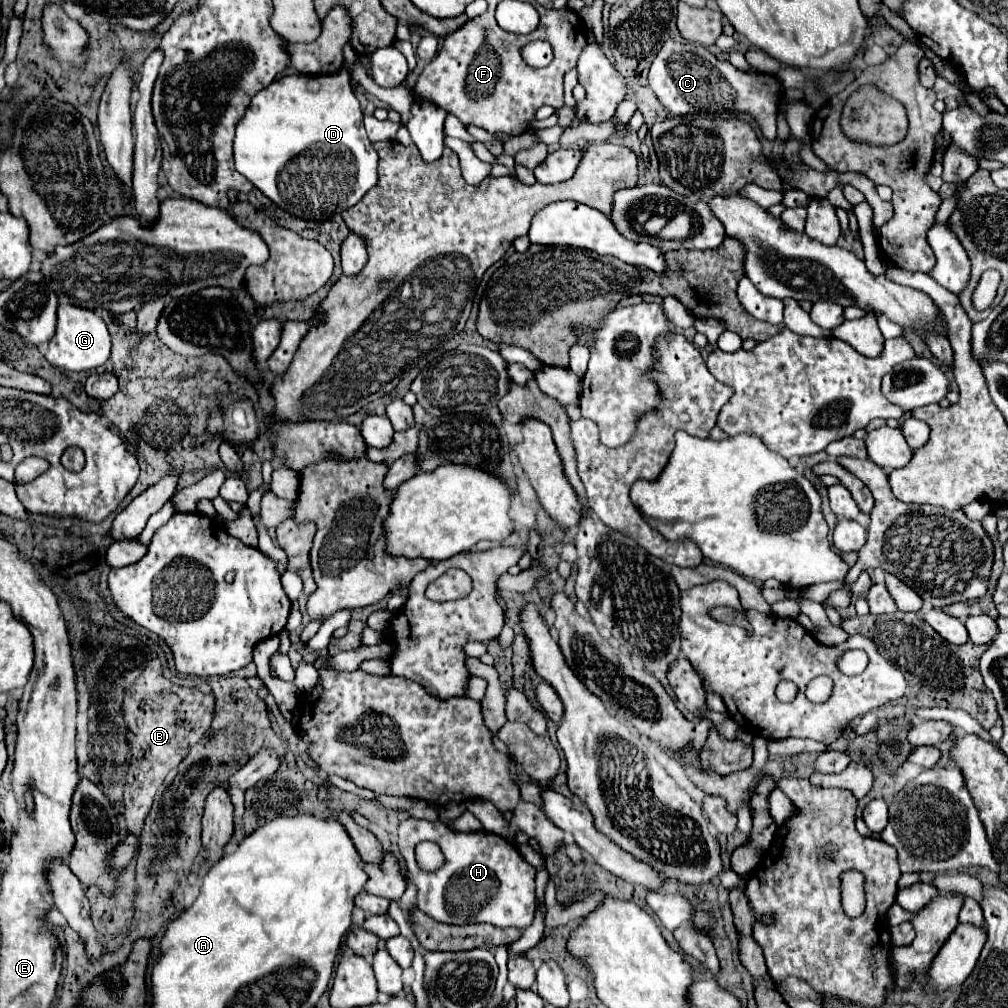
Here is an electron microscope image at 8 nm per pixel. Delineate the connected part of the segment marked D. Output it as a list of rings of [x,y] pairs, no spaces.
[[[346,69],[334,75],[292,73],[272,81],[266,89],[256,93],[246,115],[236,127],[234,161],[236,171],[252,181],[252,185],[278,207],[314,221],[330,219],[334,213],[356,205],[378,181],[378,155],[364,131],[362,109],[352,91]]]

